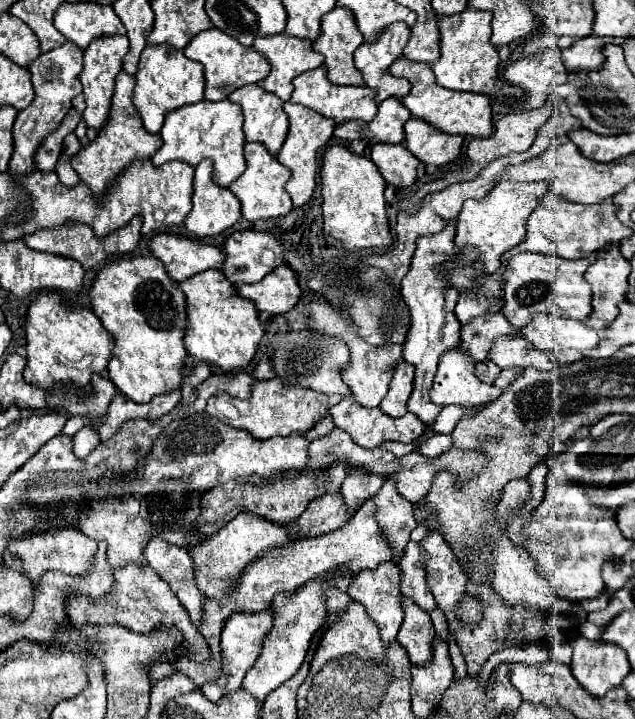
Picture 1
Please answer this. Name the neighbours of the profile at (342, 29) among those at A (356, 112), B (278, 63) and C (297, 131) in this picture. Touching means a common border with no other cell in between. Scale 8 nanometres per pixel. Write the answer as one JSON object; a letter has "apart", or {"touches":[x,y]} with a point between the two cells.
{"A":{"touches":[339,84]},"B":{"touches":[319,52]},"C":"apart"}

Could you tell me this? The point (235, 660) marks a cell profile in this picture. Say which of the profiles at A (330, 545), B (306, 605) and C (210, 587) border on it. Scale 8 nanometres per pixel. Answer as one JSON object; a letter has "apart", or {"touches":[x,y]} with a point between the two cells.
{"A":{"touches":[222,646]},"B":{"touches":[262,647]},"C":"apart"}

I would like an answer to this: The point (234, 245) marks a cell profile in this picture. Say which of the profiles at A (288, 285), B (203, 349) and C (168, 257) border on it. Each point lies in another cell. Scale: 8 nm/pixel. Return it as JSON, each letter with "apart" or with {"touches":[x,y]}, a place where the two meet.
{"A":{"touches":[262,278]},"B":{"touches":[228,278]},"C":{"touches":[225,258]}}

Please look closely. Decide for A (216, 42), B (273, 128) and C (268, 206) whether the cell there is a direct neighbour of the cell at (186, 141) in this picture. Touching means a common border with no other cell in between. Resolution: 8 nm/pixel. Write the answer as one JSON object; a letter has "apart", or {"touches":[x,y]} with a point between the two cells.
{"A":{"touches":[214,101]},"B":{"touches":[242,117]},"C":{"touches":[245,165]}}

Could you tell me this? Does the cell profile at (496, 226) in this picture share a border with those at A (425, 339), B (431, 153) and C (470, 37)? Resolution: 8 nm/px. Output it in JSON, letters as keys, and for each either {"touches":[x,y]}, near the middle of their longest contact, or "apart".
{"A":{"touches":[454,237]},"B":"apart","C":"apart"}

